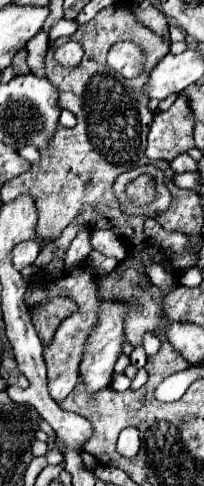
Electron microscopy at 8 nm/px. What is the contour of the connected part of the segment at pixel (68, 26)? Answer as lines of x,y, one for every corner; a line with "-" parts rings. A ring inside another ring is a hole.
61,18
59,22
55,22
55,24
51,26
49,42
57,40
57,38
63,38
63,36
71,36
71,34
75,34
77,28
79,28
79,24
77,24
75,20
65,20
65,18

